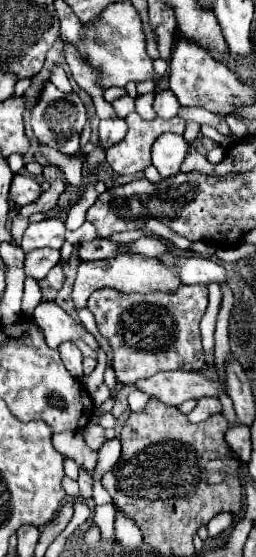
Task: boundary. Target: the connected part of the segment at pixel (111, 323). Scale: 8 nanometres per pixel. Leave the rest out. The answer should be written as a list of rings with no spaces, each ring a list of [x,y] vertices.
[[[179,285],[175,293],[153,291],[147,295],[125,295],[117,289],[93,291],[87,307],[95,315],[99,333],[111,345],[117,381],[133,385],[159,371],[199,371],[203,367],[199,321],[205,315],[207,297],[207,285]]]

